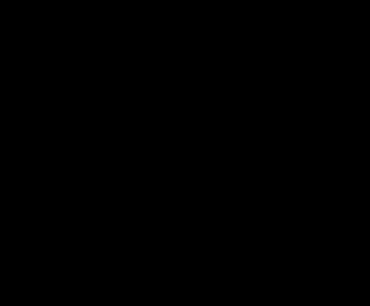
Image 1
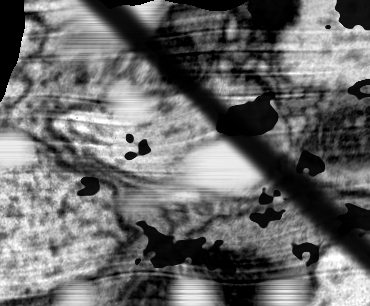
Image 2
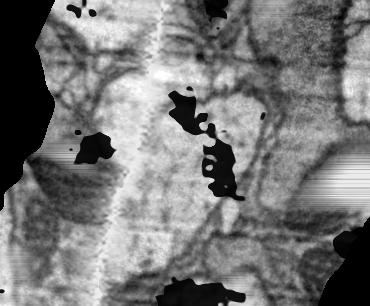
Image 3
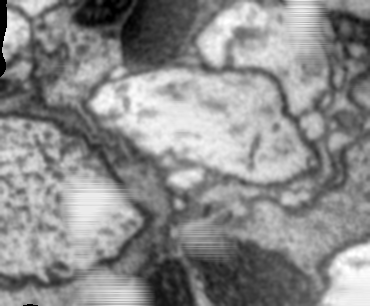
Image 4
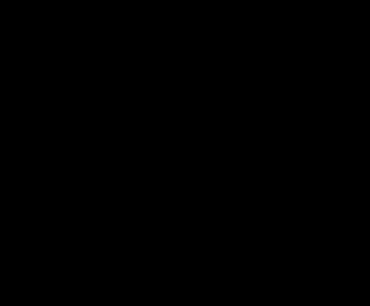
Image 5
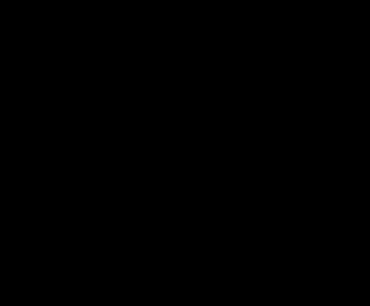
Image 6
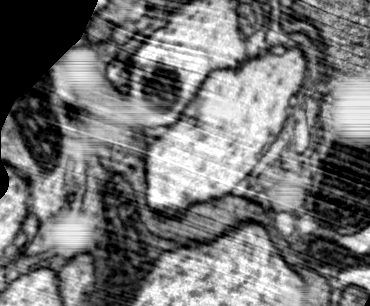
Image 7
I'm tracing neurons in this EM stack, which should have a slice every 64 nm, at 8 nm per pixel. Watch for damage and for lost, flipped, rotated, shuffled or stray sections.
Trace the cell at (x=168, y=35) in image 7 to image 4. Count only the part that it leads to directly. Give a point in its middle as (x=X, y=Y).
(x=263, y=31)

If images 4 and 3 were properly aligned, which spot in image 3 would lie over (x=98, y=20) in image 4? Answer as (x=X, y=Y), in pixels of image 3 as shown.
(x=48, y=237)

